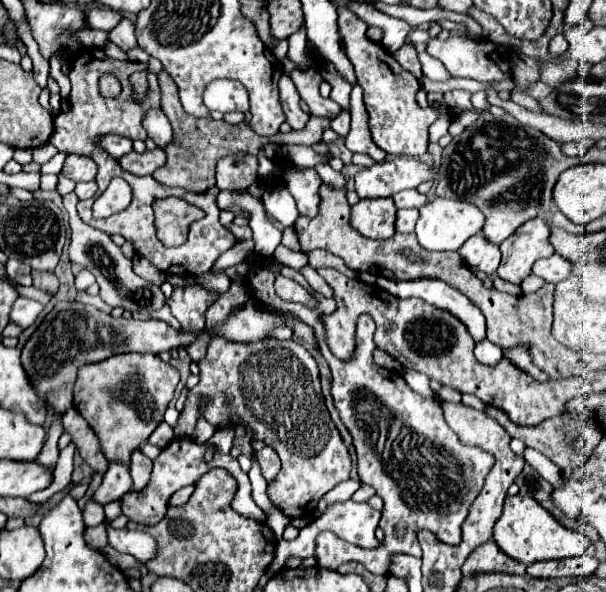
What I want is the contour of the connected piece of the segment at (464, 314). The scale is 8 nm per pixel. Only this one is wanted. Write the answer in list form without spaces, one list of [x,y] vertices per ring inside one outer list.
[[[419,279],[419,281],[387,281],[385,291],[399,297],[399,299],[407,299],[407,297],[419,297],[439,309],[449,311],[451,315],[455,315],[471,333],[471,337],[475,341],[485,339],[485,317],[483,313],[457,289],[453,289],[451,285],[447,285],[441,279]]]

